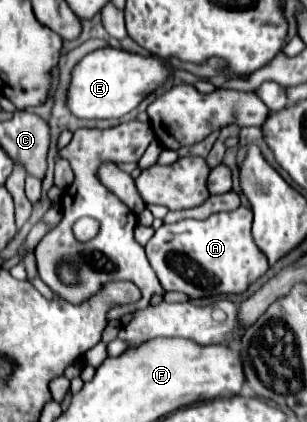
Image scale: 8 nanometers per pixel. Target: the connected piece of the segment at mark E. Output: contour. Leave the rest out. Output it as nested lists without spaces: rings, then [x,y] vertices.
[[[96,49],[80,59],[72,73],[66,93],[66,107],[78,119],[118,119],[138,107],[138,103],[158,89],[168,77],[168,69],[156,57],[140,57],[122,49]]]

